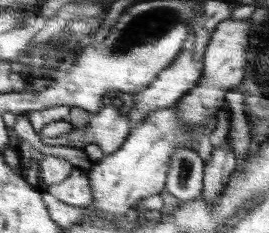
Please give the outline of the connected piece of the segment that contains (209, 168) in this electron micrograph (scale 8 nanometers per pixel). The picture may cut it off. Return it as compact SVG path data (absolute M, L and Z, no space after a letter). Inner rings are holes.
M227 136L222 144L212 150L211 158L204 162L201 196L205 197L205 201L209 201L209 205L213 205L219 195L223 195L227 181L235 171L236 162L233 146Z

